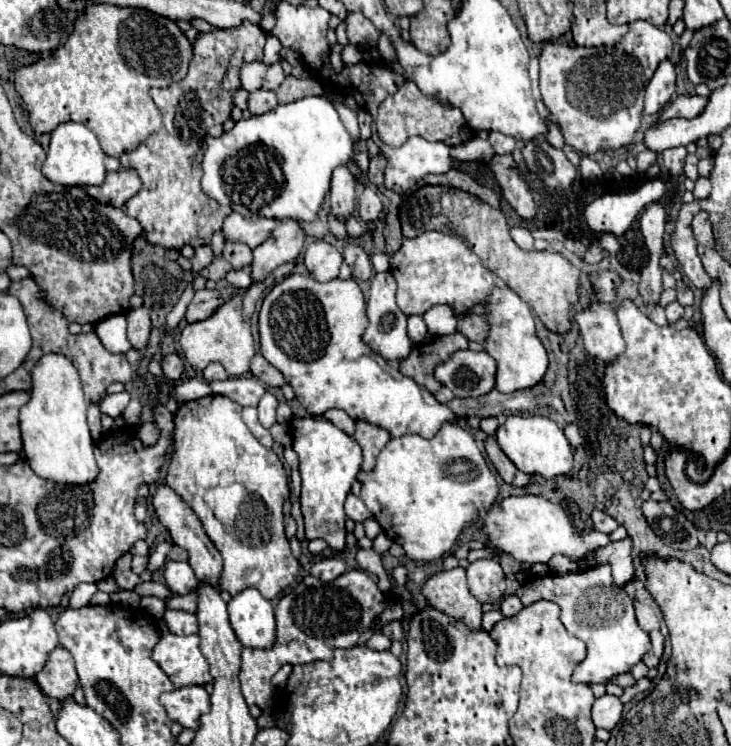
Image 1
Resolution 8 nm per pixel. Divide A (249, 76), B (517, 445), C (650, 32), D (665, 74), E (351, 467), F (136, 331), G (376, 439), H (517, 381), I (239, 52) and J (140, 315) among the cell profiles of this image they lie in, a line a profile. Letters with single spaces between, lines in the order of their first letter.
A
B
C
D
E
F J
G
H
I

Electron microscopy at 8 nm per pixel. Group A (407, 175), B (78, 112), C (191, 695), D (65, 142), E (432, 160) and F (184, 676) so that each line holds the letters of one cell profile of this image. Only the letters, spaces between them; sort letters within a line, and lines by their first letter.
A E
B
C
D
F

